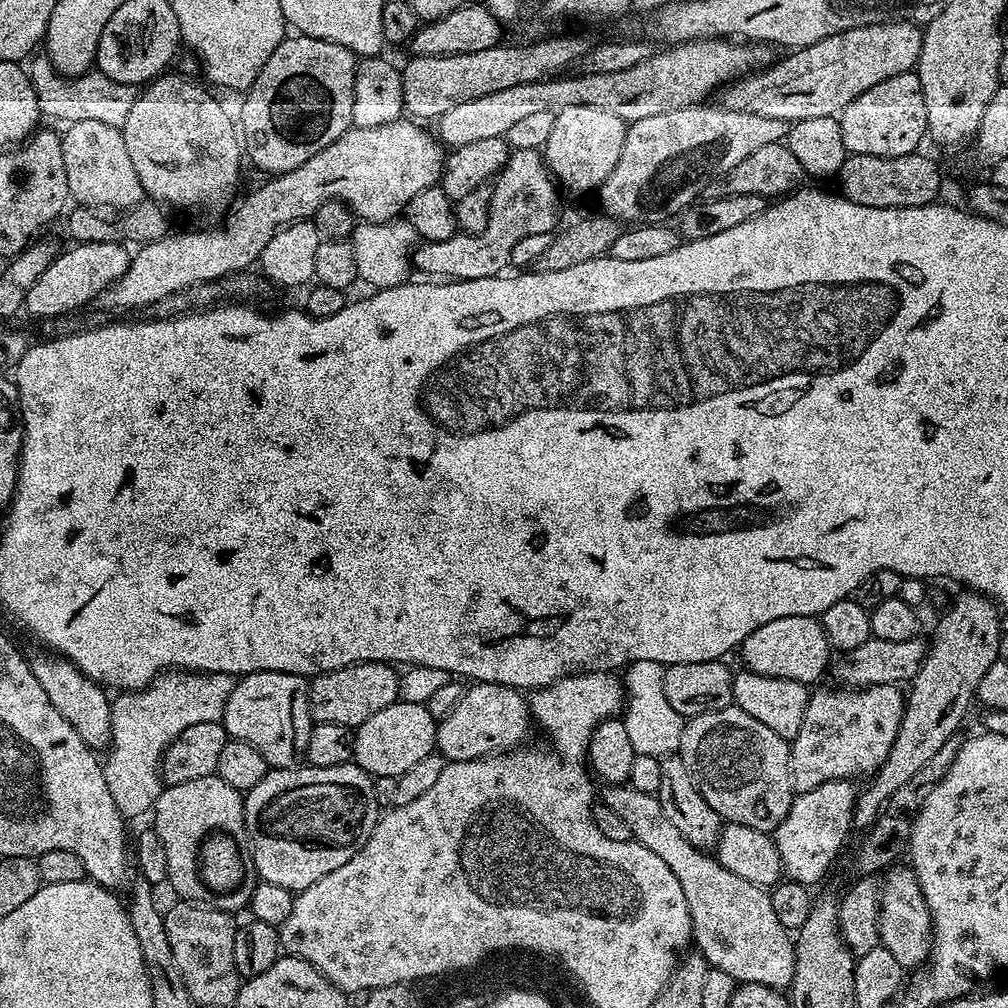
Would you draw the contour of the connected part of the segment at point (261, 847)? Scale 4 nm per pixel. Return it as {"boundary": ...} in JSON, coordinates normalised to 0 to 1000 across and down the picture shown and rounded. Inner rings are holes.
{"boundary":[[[351,756],[339,760],[323,760],[322,762],[298,761],[291,760],[267,764],[260,772],[260,776],[256,776],[256,780],[252,780],[242,790],[242,822],[246,828],[246,842],[250,845],[250,854],[254,860],[255,870],[264,875],[272,875],[272,879],[287,881],[292,887],[301,885],[303,881],[307,881],[309,877],[315,875],[315,871],[323,871],[323,867],[327,867],[327,863],[335,863],[335,859],[347,855],[347,851],[351,851],[351,847],[355,847],[355,843],[361,838],[363,831],[367,831],[375,813],[375,799],[370,771],[359,765]]]}

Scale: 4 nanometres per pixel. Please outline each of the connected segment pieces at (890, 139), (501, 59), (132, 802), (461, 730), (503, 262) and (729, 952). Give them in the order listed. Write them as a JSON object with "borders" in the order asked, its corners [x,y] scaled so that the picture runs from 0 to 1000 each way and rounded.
{"borders":[[[[908,70],[896,71],[871,85],[863,85],[847,101],[843,101],[833,112],[831,118],[835,125],[835,141],[843,153],[867,153],[868,155],[898,155],[914,146],[913,138],[918,138],[921,129],[919,101],[915,97],[915,81]]],[[[552,36],[546,40],[532,40],[529,44],[497,42],[466,54],[409,56],[397,72],[401,110],[417,121],[432,120],[433,116],[442,113],[442,109],[450,109],[450,105],[466,101],[466,97],[479,97],[482,93],[491,93],[518,81],[534,81],[547,76],[551,67],[570,64],[584,47],[584,41],[575,36]]],[[[168,665],[160,667],[144,683],[138,685],[123,685],[119,690],[110,695],[111,699],[111,737],[106,743],[107,754],[102,755],[105,768],[105,780],[109,783],[109,792],[113,792],[113,800],[124,812],[139,810],[142,806],[150,807],[155,800],[155,794],[161,785],[159,772],[159,753],[163,745],[188,720],[196,720],[196,716],[218,716],[222,713],[224,696],[232,685],[235,672],[219,667],[184,667]]],[[[469,678],[461,682],[457,692],[440,714],[433,720],[433,745],[441,755],[473,754],[479,750],[491,750],[507,746],[519,739],[524,730],[524,721],[530,715],[526,698],[513,684],[497,679]]],[[[509,150],[486,188],[488,205],[481,230],[473,234],[453,232],[430,242],[418,241],[409,252],[409,261],[414,271],[422,270],[425,276],[452,278],[495,274],[507,263],[506,248],[510,248],[513,240],[526,232],[542,232],[552,226],[550,224],[556,218],[557,191],[536,151]]],[[[626,777],[605,778],[598,784],[597,797],[625,819],[627,832],[653,847],[653,851],[665,859],[669,871],[673,871],[685,903],[689,943],[698,949],[703,960],[724,966],[724,970],[734,976],[781,981],[788,970],[790,938],[783,922],[778,921],[768,908],[763,886],[753,877],[724,867],[709,848],[689,841],[669,820],[669,815],[661,812],[654,789],[637,788],[637,784],[628,782]]]]}

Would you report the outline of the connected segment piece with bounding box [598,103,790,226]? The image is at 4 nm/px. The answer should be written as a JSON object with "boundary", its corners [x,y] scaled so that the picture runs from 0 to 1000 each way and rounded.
{"boundary":[[[701,102],[686,103],[677,109],[665,109],[665,113],[649,113],[645,117],[628,119],[622,124],[617,157],[605,171],[605,177],[593,188],[598,213],[623,224],[658,222],[674,215],[680,206],[691,201],[694,189],[714,178],[736,157],[748,153],[756,145],[775,142],[781,136],[783,120],[772,117],[756,117],[752,113],[736,113],[713,105],[702,107]]]}

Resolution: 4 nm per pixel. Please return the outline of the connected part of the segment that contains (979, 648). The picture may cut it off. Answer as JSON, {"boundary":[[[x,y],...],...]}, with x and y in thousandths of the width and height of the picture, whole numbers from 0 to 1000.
{"boundary":[[[956,585],[953,588],[953,591],[934,609],[933,616],[925,627],[925,635],[920,636],[921,647],[911,669],[903,676],[897,695],[897,711],[891,720],[887,740],[883,740],[879,756],[858,777],[862,778],[852,783],[845,805],[845,815],[850,822],[862,821],[877,805],[879,796],[883,796],[887,784],[891,784],[891,780],[899,780],[899,776],[903,776],[903,772],[907,772],[907,768],[911,768],[911,764],[915,764],[915,760],[919,760],[919,756],[923,756],[923,752],[927,752],[927,748],[931,748],[931,744],[935,744],[935,740],[938,740],[938,736],[949,729],[948,725],[951,724],[960,701],[966,698],[968,682],[974,677],[978,665],[982,665],[982,661],[986,661],[986,657],[992,654],[993,604],[973,587]]]}

